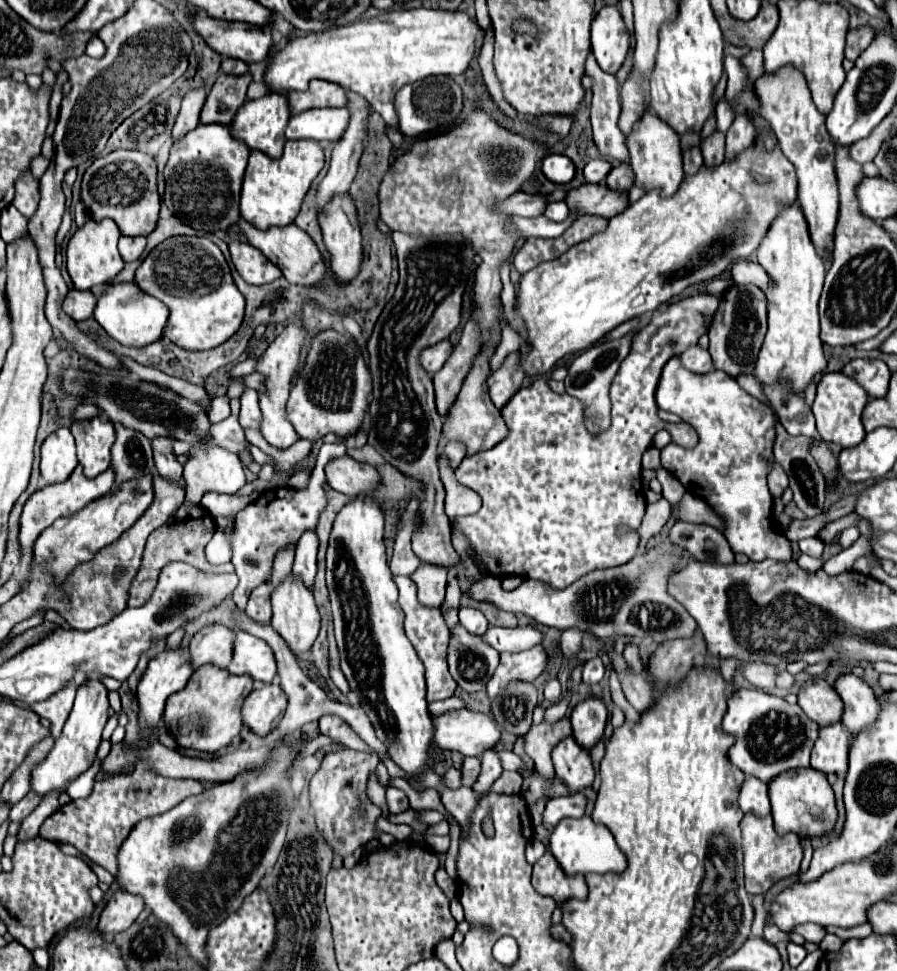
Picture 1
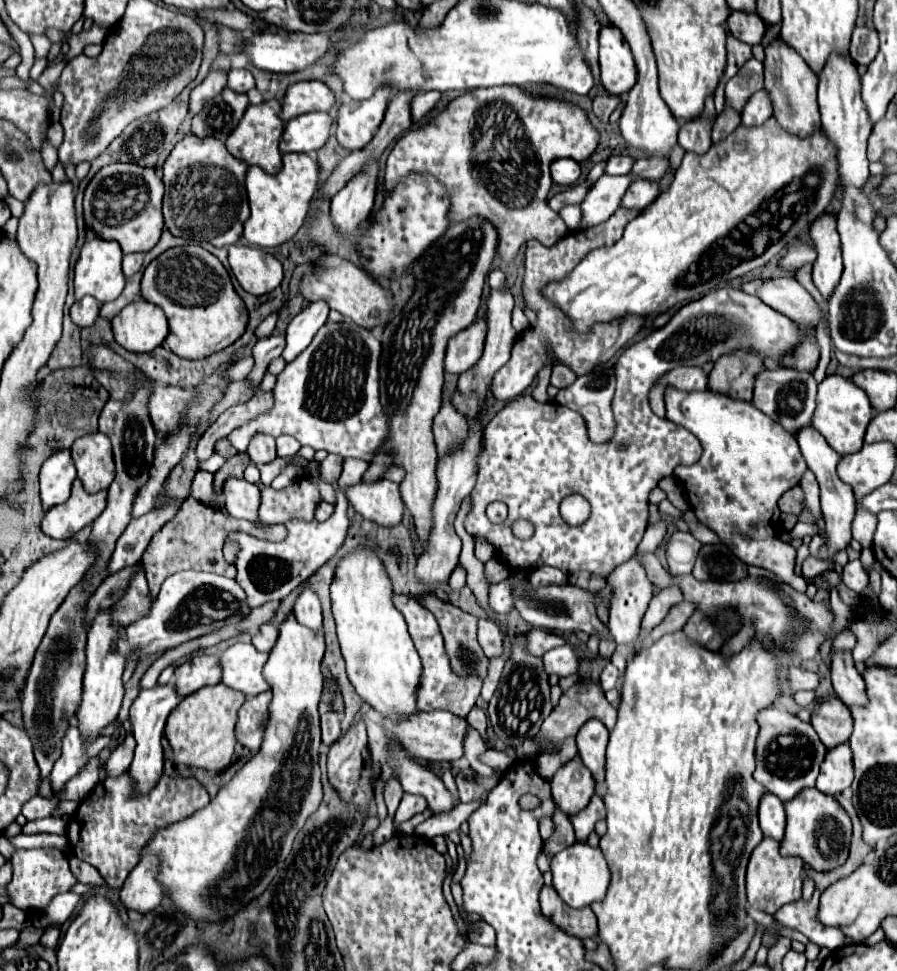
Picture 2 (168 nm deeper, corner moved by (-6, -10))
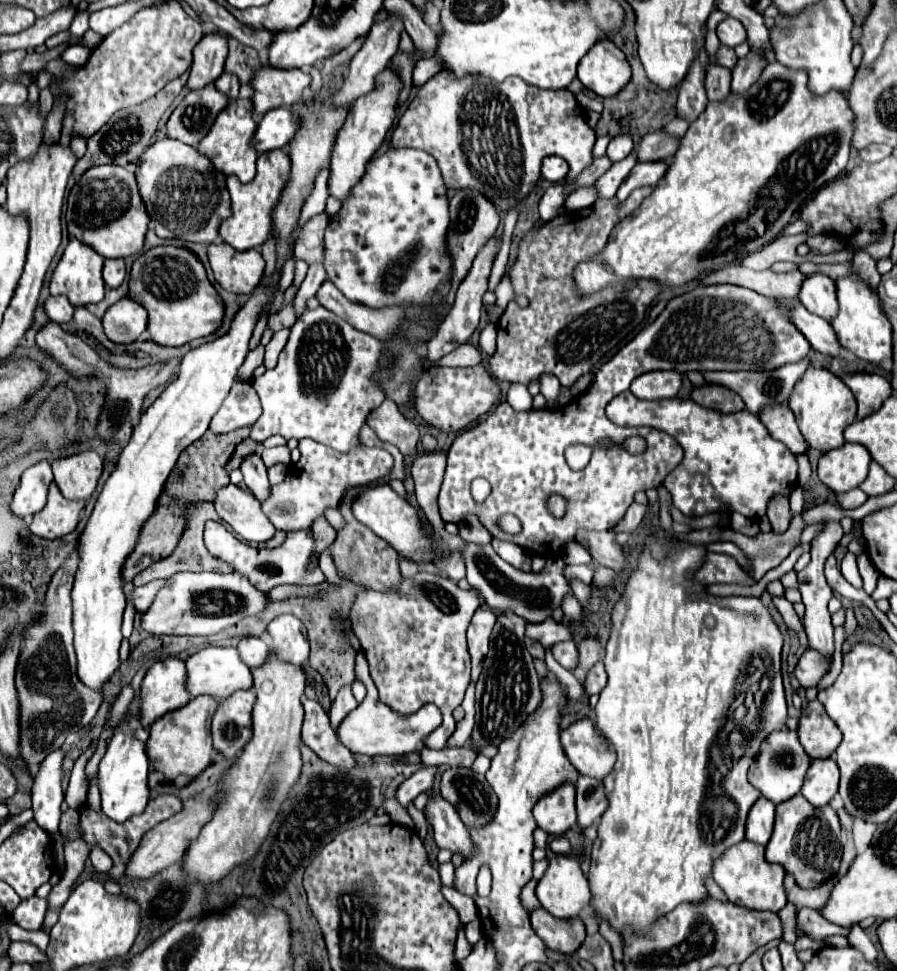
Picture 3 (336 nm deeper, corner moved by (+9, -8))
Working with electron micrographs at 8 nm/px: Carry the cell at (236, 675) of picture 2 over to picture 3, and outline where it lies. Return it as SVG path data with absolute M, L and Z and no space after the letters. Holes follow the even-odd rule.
M205 647L191 655L185 661L187 667L187 691L191 697L199 695L211 695L215 699L227 699L233 691L239 689L251 689L253 679L249 667L239 659L239 653L235 647Z

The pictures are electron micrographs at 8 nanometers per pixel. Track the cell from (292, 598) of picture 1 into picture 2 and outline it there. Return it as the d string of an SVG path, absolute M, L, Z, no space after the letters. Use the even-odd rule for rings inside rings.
M290 613L286 617L286 621L280 625L280 635L278 635L278 641L274 645L274 649L270 651L270 657L268 657L268 663L264 667L264 677L266 681L270 683L272 687L272 693L274 693L274 699L270 703L270 719L268 719L268 727L266 727L266 733L264 733L264 743L260 747L260 751L232 777L230 783L226 783L218 795L200 811L196 811L194 815L178 821L178 823L172 823L170 827L164 827L164 829L158 829L152 839L144 845L140 857L148 857L148 855L154 855L160 865L158 865L158 883L162 885L164 889L164 895L174 903L174 907L178 911L182 911L188 919L192 921L206 921L206 923L224 923L228 921L230 917L234 917L236 913L240 913L252 899L260 897L264 893L264 889L270 885L270 881L276 877L278 873L278 867L280 863L290 855L292 851L292 843L294 843L294 837L298 835L298 831L304 827L306 819L318 809L320 801L322 801L322 783L320 783L320 767L318 767L318 747L320 747L320 717L318 717L318 701L320 701L320 693L322 693L322 671L320 671L320 663L322 663L322 655L324 655L324 631L314 631L314 629L308 629L304 625L300 625L294 617L294 613Z

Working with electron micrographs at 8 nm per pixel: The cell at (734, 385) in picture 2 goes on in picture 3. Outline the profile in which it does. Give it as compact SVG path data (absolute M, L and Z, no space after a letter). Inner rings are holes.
M717 385L695 387L691 393L691 399L705 409L715 409L721 413L735 413L745 409L745 403L741 401L741 397L737 397L737 393Z

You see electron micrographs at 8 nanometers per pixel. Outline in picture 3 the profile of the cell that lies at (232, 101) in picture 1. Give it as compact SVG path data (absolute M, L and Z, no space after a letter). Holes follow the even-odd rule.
M213 83L203 89L189 91L167 121L167 137L197 147L227 101L229 99L219 93Z

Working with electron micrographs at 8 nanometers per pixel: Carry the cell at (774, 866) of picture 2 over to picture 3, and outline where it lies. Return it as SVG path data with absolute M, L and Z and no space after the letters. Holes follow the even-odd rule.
M741 841L727 849L715 863L713 863L713 879L715 883L723 889L727 899L735 905L747 907L747 909L757 909L757 911L781 911L787 905L787 897L783 891L783 877L785 869L779 865L767 863L765 857L765 847L753 845L751 841Z

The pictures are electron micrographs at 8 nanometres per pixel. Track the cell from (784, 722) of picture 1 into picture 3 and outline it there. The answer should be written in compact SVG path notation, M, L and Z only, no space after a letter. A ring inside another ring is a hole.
M783 727L779 731L773 731L769 735L769 739L761 745L757 759L749 769L749 781L751 781L751 785L755 785L761 791L763 797L767 797L775 805L779 805L801 791L801 785L803 785L809 765L811 765L811 759L805 753L805 749L801 747L797 733Z

